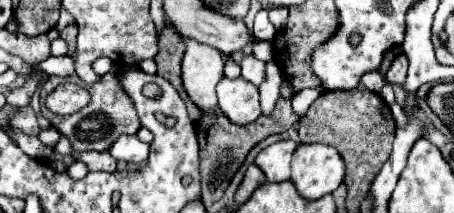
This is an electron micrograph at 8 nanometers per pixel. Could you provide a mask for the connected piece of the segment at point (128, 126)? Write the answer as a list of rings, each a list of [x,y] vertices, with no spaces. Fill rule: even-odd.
[[[106,73],[100,77],[100,81],[96,81],[94,85],[88,87],[88,93],[90,93],[90,103],[80,109],[78,113],[74,115],[56,115],[52,111],[48,111],[46,107],[46,97],[58,87],[58,85],[64,85],[64,83],[76,83],[80,85],[82,81],[72,75],[72,77],[48,77],[48,81],[44,83],[42,87],[42,93],[40,93],[40,105],[42,105],[42,113],[44,117],[52,123],[52,127],[56,127],[64,137],[70,139],[72,147],[76,151],[106,151],[114,139],[118,139],[118,135],[122,133],[128,133],[128,135],[134,135],[138,129],[140,129],[140,121],[138,121],[138,115],[136,115],[136,109],[132,107],[132,101],[124,95],[124,89],[116,83],[116,75],[114,73]],[[112,131],[114,131],[114,137],[112,137]]]

